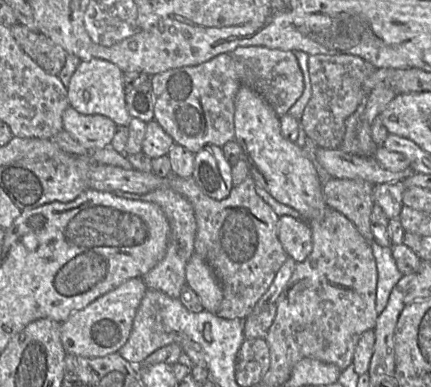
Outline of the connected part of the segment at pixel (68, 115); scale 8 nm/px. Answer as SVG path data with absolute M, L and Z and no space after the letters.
M70 105L63 113L63 128L87 150L110 147L117 124L110 118L94 114L83 115Z

